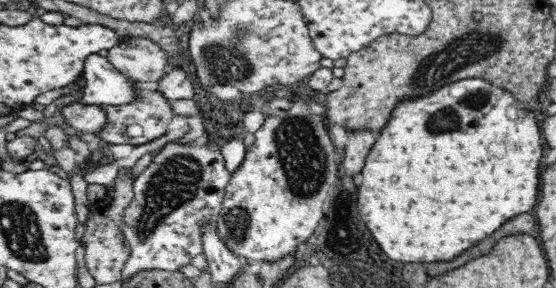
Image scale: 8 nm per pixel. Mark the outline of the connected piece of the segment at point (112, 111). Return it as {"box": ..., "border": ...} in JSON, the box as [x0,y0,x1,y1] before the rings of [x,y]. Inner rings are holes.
{"box":[95,86,175,147],"border":[[[135,86],[137,97],[126,104],[101,105],[106,113],[106,124],[95,132],[104,142],[112,144],[132,144],[135,147],[139,144],[150,142],[162,136],[175,113],[168,103],[168,99],[160,91],[152,91]],[[130,126],[140,126],[140,136],[130,136]]]}

